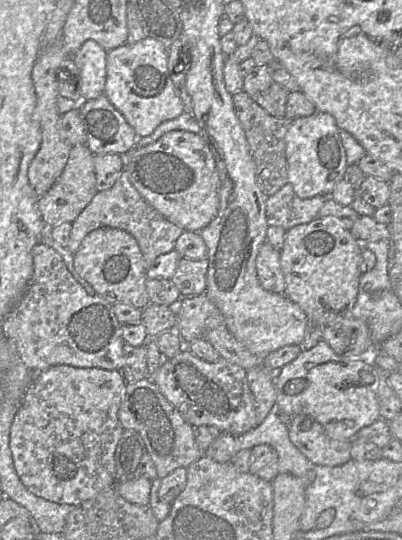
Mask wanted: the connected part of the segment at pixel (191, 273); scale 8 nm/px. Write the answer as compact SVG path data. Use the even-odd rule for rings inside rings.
M181 257L178 266L170 278L181 297L191 297L206 292L206 274L208 260L192 260Z

